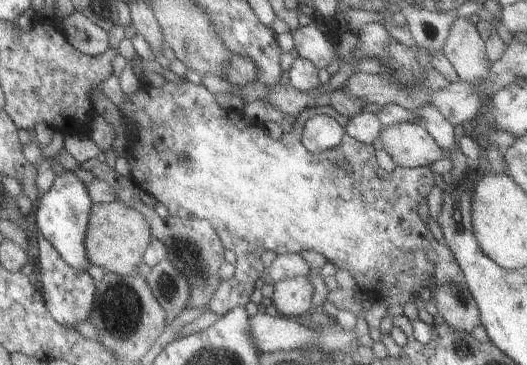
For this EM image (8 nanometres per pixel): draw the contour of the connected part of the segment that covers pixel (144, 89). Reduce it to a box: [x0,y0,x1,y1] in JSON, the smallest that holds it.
[117,79,459,316]

